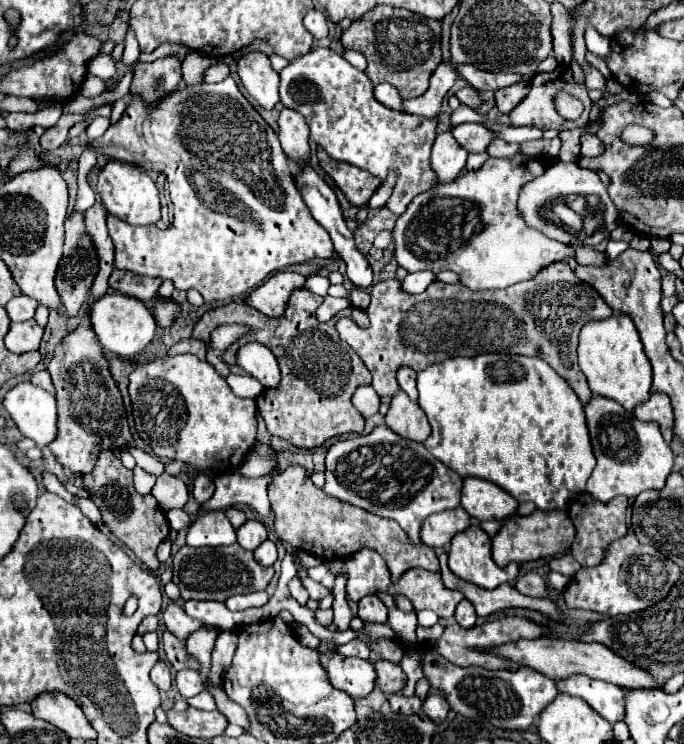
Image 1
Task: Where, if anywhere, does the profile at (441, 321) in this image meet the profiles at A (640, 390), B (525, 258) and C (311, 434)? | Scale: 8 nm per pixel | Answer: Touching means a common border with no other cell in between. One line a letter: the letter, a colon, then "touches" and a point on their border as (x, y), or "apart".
A: touches (576, 351)
B: touches (511, 284)
C: touches (353, 350)

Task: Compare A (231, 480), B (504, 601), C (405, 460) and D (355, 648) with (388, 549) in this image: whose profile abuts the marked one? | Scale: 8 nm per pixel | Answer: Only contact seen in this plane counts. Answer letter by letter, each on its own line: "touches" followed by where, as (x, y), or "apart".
A: touches (268, 497)
B: touches (438, 564)
C: touches (372, 513)
D: apart

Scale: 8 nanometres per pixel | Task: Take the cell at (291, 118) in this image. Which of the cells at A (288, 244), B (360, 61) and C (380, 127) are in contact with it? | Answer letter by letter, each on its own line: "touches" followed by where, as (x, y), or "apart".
A: touches (283, 150)
B: apart
C: touches (303, 117)

